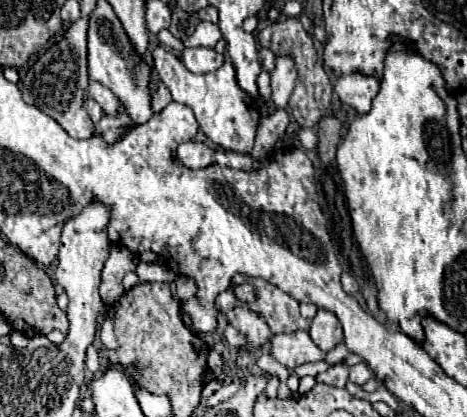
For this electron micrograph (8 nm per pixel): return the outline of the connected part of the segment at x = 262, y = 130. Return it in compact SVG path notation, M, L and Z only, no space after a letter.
M273 110L269 116L261 118L261 120L259 120L259 126L257 126L255 148L253 148L251 156L257 158L257 160L269 158L271 152L273 152L275 142L279 140L281 134L287 132L290 124L289 114L287 114L285 110Z

